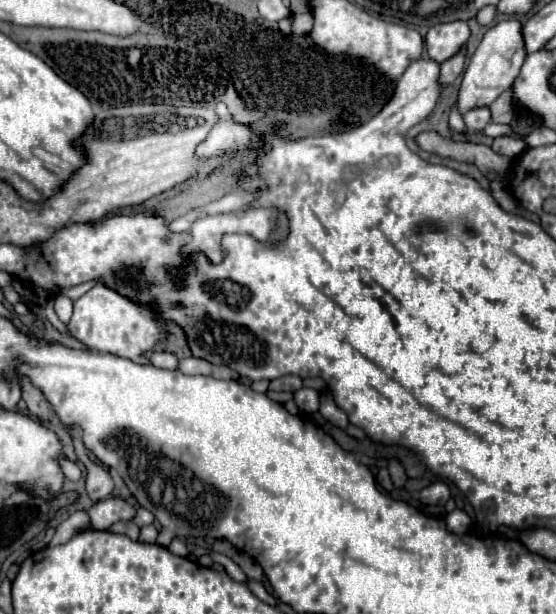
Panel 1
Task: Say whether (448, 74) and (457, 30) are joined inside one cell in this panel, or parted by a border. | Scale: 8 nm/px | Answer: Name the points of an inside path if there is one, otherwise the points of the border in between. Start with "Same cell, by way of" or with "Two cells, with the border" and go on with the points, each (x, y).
Two cells, with the border (440, 64), (444, 63), (444, 61), (447, 61), (449, 58), (454, 57), (454, 55), (457, 55), (463, 48), (468, 47)

